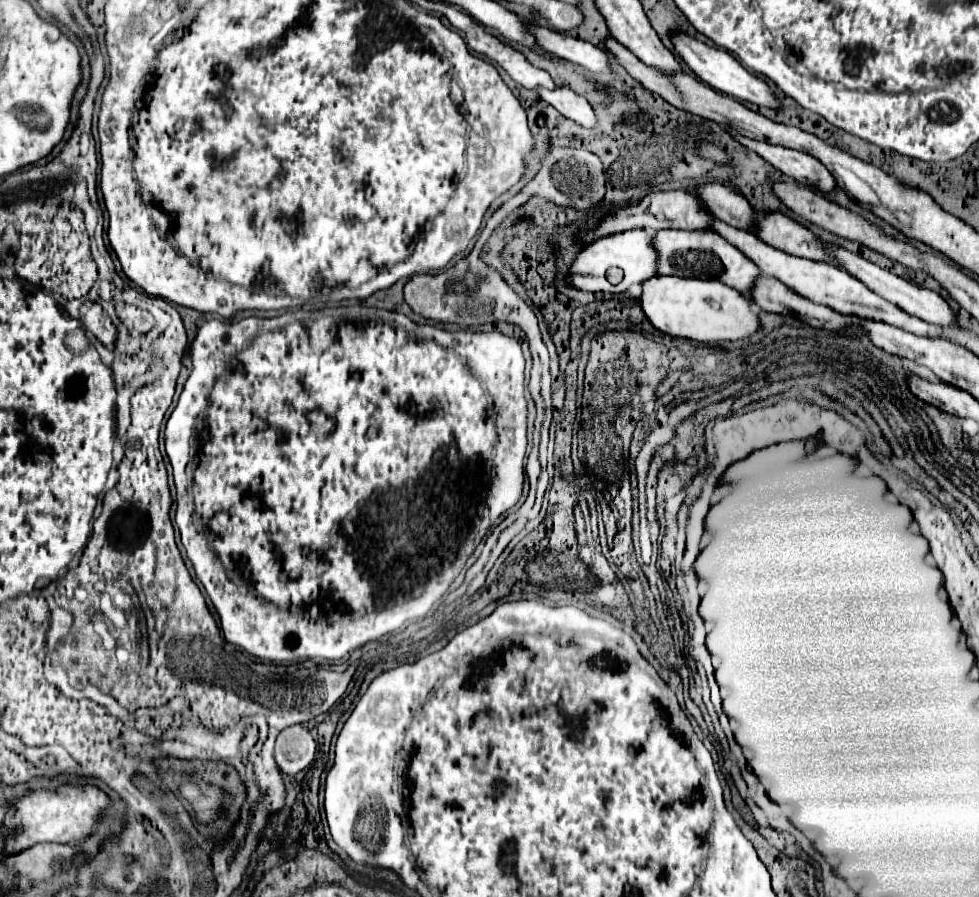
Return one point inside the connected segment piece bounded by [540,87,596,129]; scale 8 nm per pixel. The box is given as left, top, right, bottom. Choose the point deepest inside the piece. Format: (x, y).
(573, 106)

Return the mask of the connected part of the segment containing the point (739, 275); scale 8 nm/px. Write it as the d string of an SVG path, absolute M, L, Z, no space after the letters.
M662 229L654 235L654 249L660 253L658 273L660 275L678 275L678 277L694 277L694 279L718 279L736 291L750 295L754 281L762 277L762 271L746 259L736 247L724 241L724 237L714 231L678 231L678 229Z

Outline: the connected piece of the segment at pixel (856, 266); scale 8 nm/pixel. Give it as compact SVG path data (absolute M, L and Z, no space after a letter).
M830 245L828 249L830 249L832 257L838 261L840 269L848 271L850 275L854 275L856 279L860 279L862 283L866 283L870 289L874 289L874 291L876 291L878 295L882 295L884 299L888 299L888 301L896 303L898 307L902 307L906 313L916 315L916 317L920 317L920 319L924 319L924 321L928 321L928 323L940 323L940 325L944 325L944 323L956 323L954 313L950 311L948 303L946 303L938 293L928 291L928 289L924 289L924 287L918 287L918 285L914 285L914 283L910 283L910 281L906 281L906 279L902 279L902 277L898 277L898 275L892 275L890 271L884 271L884 269L880 269L878 265L874 265L874 263L862 259L860 255L854 255L854 253L850 253L850 251L838 247L838 245Z

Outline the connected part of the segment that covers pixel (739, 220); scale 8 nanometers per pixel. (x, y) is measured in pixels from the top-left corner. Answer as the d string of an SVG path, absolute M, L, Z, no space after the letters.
M704 185L696 191L698 199L702 201L702 205L712 211L712 215L732 227L744 229L744 231L754 231L756 229L756 221L758 221L758 213L754 211L754 207L736 191L732 191L730 187L724 185Z

